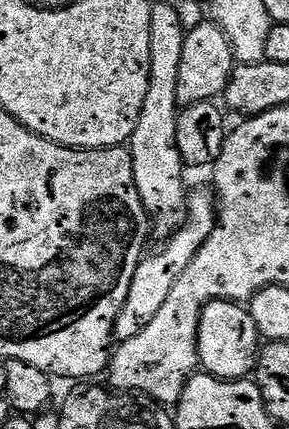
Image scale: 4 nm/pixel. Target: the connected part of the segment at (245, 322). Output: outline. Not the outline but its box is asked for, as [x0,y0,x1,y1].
[198,301,260,381]

